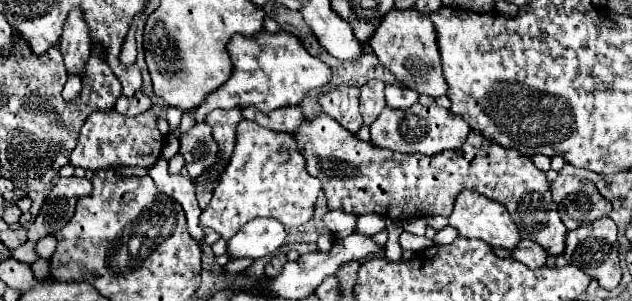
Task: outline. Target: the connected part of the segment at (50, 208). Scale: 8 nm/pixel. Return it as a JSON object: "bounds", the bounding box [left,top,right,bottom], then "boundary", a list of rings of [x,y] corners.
{"bounds":[28,177,92,243],"boundary":[[[60,177],[48,199],[44,201],[36,221],[28,229],[28,241],[36,243],[48,233],[60,229],[74,213],[74,205],[80,197],[92,191],[92,183],[86,177]]]}

